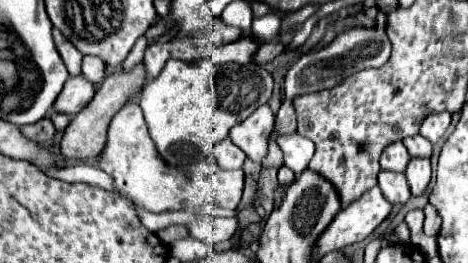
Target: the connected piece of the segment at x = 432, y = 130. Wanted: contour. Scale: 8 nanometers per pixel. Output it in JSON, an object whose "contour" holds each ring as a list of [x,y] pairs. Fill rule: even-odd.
{"contour":[[[436,113],[436,115],[428,115],[420,127],[420,133],[430,141],[436,143],[448,129],[450,125],[450,113]]]}

